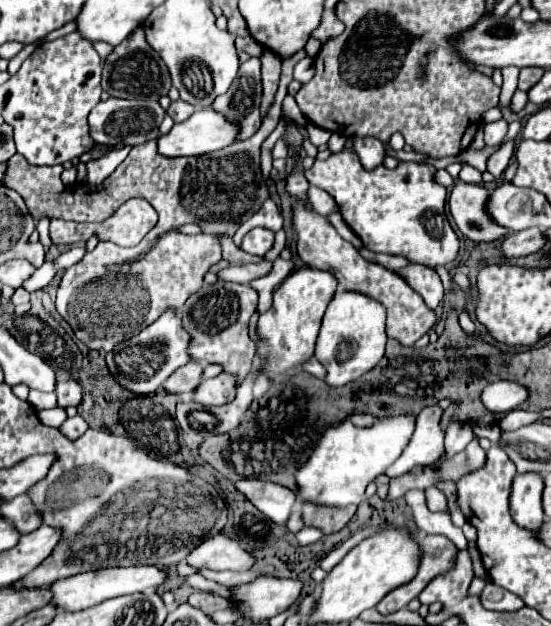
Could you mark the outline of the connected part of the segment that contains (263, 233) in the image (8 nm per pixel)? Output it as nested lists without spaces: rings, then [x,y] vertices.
[[[256,227],[252,231],[248,231],[240,243],[240,249],[250,253],[250,255],[258,255],[264,257],[264,253],[270,249],[270,245],[274,243],[274,233],[262,227]]]

